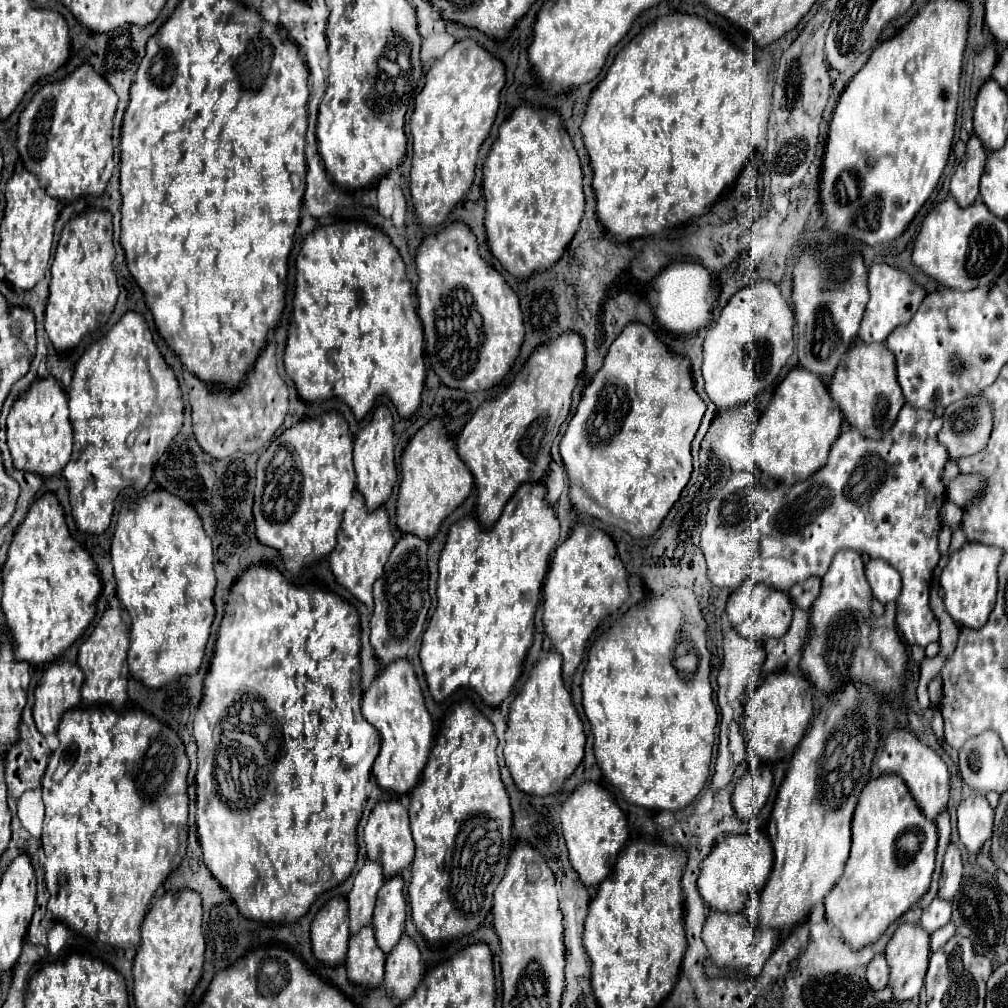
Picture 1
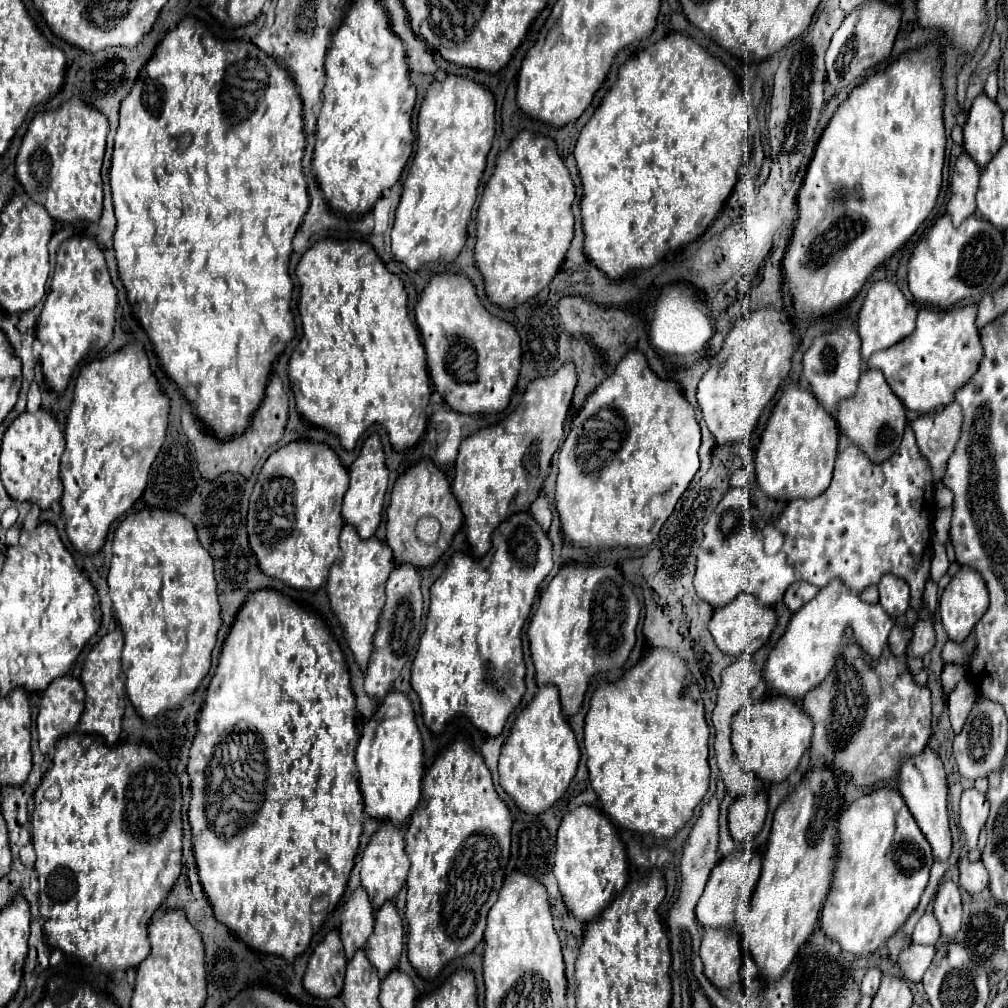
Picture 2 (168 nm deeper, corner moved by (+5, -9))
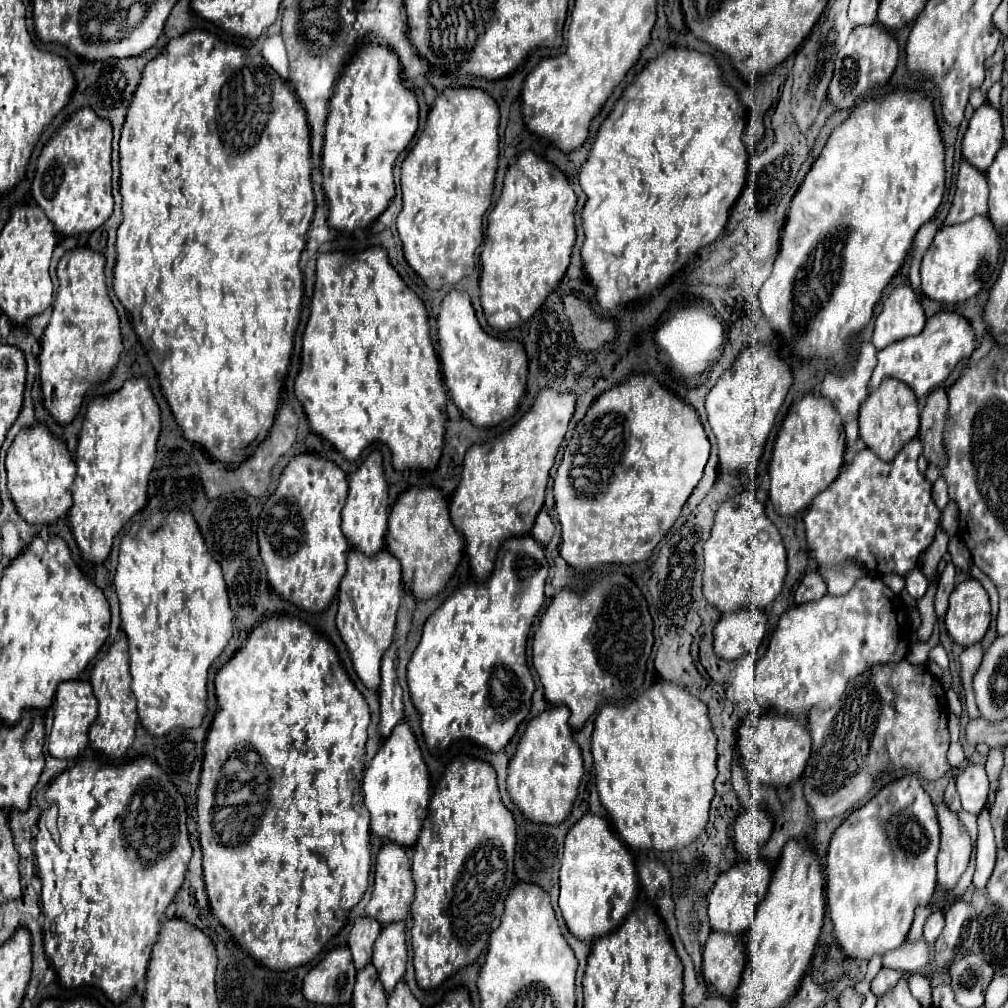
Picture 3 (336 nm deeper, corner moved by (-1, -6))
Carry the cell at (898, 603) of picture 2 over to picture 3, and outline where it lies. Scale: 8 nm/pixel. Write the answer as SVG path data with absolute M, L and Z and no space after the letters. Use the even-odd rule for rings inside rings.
M920 570L908 572L908 574L904 576L904 582L906 582L904 590L906 590L912 598L916 598L916 600L922 598L924 592L926 592L926 588L928 588L928 580L926 580L926 576L924 576Z

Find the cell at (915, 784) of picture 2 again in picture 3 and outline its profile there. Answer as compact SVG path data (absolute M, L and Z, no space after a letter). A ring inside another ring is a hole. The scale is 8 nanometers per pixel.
M944 802L934 804L934 808L938 816L938 826L940 826L938 882L944 890L952 890L968 866L972 844L956 812L952 812Z

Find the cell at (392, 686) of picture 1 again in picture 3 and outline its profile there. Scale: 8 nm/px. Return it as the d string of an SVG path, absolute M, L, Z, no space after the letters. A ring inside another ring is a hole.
M406 720L398 722L398 728L394 728L386 740L382 740L376 756L368 762L362 790L364 804L370 812L372 832L400 846L412 846L418 840L422 822L428 812L430 774L422 760L422 750L416 742L416 736Z

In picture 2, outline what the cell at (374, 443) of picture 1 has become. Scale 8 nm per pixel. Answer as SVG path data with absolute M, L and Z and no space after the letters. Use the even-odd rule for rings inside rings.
M370 435L364 441L364 447L358 455L358 459L350 467L350 487L344 495L342 503L342 519L346 525L354 527L360 539L370 539L382 519L382 507L384 507L384 495L388 487L388 469L384 463L384 451L378 435Z

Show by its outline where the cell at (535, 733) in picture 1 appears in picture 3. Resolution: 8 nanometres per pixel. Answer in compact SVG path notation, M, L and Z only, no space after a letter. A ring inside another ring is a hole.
M550 704L542 714L532 718L520 736L514 756L508 764L508 794L514 804L532 822L560 824L572 808L578 786L584 774L580 746L572 738L568 726L570 710L560 704Z

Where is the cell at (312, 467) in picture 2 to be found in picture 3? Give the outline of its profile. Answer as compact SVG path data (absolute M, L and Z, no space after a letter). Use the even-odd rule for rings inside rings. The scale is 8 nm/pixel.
M304 452L294 456L278 478L278 488L262 506L258 518L258 544L260 556L268 570L270 586L284 596L284 600L302 606L304 610L322 612L334 598L338 584L346 572L346 554L350 544L340 528L340 512L348 496L348 476L332 460L318 454Z

